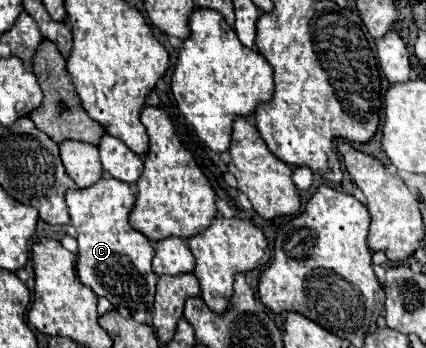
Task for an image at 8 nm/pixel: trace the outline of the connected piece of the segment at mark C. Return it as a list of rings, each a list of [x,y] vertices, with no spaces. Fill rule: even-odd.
[[[108,175],[88,189],[68,189],[66,193],[70,223],[78,231],[76,273],[80,281],[96,295],[106,297],[114,307],[124,307],[126,311],[150,309],[158,279],[150,267],[154,257],[152,243],[128,223],[128,213],[132,211],[134,201],[136,195],[132,193],[130,185]]]

